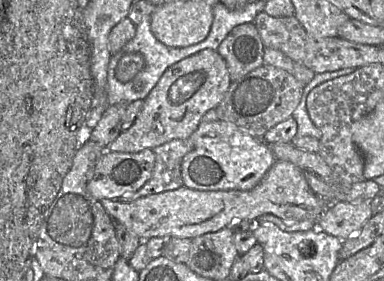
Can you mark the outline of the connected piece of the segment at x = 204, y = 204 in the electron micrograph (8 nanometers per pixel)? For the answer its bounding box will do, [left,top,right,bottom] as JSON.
[101,160,326,240]

